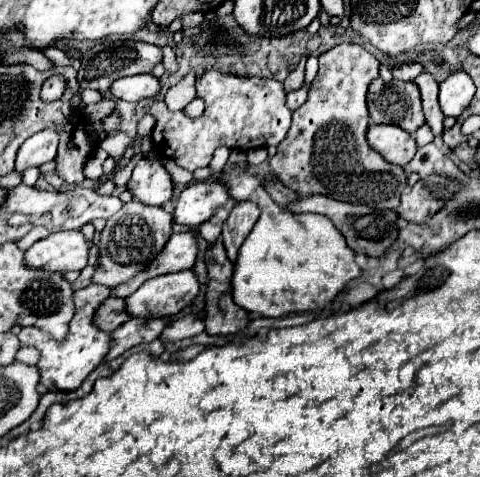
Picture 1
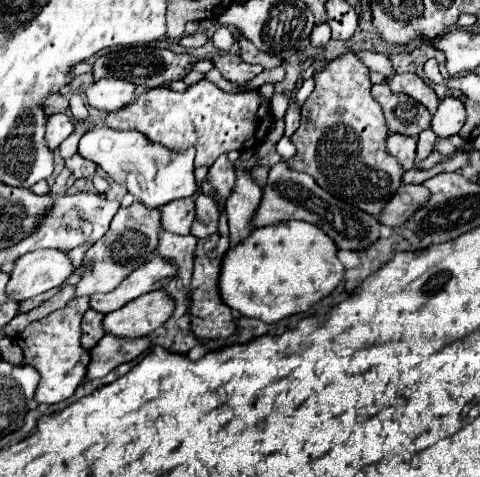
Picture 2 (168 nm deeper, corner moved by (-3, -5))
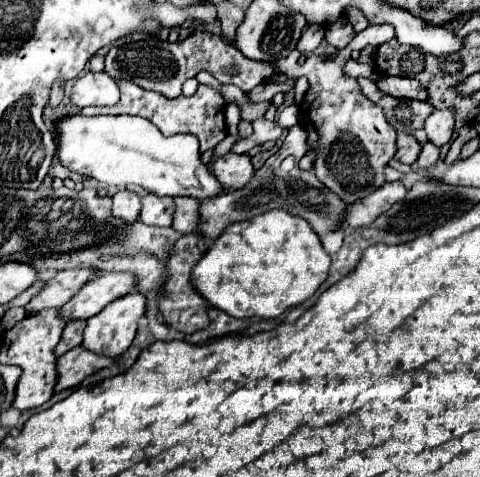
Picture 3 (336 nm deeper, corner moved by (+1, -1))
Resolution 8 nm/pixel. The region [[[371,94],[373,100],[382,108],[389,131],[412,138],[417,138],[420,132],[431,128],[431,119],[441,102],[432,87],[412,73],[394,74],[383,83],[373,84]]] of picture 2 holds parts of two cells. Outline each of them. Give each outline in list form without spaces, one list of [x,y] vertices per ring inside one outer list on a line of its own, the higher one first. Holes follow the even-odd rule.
[[[412,73],[394,74],[393,77],[386,78],[385,83],[389,85],[393,93],[405,93],[424,105],[431,114],[436,113],[441,101],[432,87],[428,86],[418,75]]]
[[[385,82],[373,84],[371,94],[382,108],[391,133],[417,138],[420,132],[431,128],[433,114],[409,95],[393,93]]]

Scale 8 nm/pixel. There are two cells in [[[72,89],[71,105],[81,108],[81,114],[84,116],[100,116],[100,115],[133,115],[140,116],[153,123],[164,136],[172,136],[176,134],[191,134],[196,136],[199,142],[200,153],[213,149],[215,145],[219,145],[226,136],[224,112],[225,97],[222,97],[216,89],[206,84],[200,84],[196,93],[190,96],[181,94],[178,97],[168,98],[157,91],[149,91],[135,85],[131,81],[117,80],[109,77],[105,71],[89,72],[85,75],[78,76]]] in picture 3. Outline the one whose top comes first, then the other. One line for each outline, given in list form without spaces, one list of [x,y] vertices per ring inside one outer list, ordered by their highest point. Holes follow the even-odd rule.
[[[105,71],[89,72],[75,80],[71,93],[71,105],[75,107],[111,106],[120,100],[117,79]]]
[[[117,80],[120,89],[120,100],[111,106],[88,106],[81,108],[81,114],[84,116],[100,116],[100,115],[133,115],[140,116],[153,123],[158,130],[164,134],[164,136],[172,136],[176,134],[191,134],[196,136],[199,142],[200,153],[208,151],[208,149],[213,149],[215,145],[219,145],[220,141],[223,141],[226,136],[225,132],[225,122],[224,122],[224,112],[225,109],[225,97],[222,97],[216,89],[212,86],[206,84],[200,84],[197,88],[196,93],[190,96],[185,96],[181,94],[178,97],[168,98],[165,95],[158,93],[157,91],[149,91],[135,85],[131,81],[127,80]]]

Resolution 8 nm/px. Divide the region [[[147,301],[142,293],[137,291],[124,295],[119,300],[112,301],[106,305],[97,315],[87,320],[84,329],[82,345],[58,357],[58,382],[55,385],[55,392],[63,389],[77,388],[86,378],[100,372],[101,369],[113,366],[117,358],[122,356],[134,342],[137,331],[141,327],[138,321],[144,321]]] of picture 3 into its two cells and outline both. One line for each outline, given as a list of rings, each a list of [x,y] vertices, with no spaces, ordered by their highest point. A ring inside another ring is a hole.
[[[137,291],[128,293],[128,295],[124,295],[119,300],[112,301],[102,311],[99,311],[97,315],[87,320],[82,346],[91,349],[96,354],[119,358],[134,342],[137,331],[141,327],[141,323],[138,324],[138,321],[144,321],[145,319],[146,304],[147,301],[144,294]]]
[[[79,345],[58,357],[58,382],[55,392],[63,389],[77,388],[86,378],[100,372],[101,369],[113,366],[117,358],[96,354]]]

